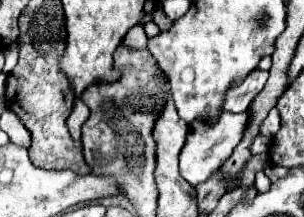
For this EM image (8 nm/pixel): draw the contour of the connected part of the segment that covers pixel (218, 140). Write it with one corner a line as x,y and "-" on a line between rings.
220,112
220,118
214,120
214,124
202,124
200,120
194,120
190,126
186,144
180,152
180,174
186,182
192,186
198,186
206,182
232,154
236,144
242,140
242,134
248,124
248,112
242,114
230,114
230,112

